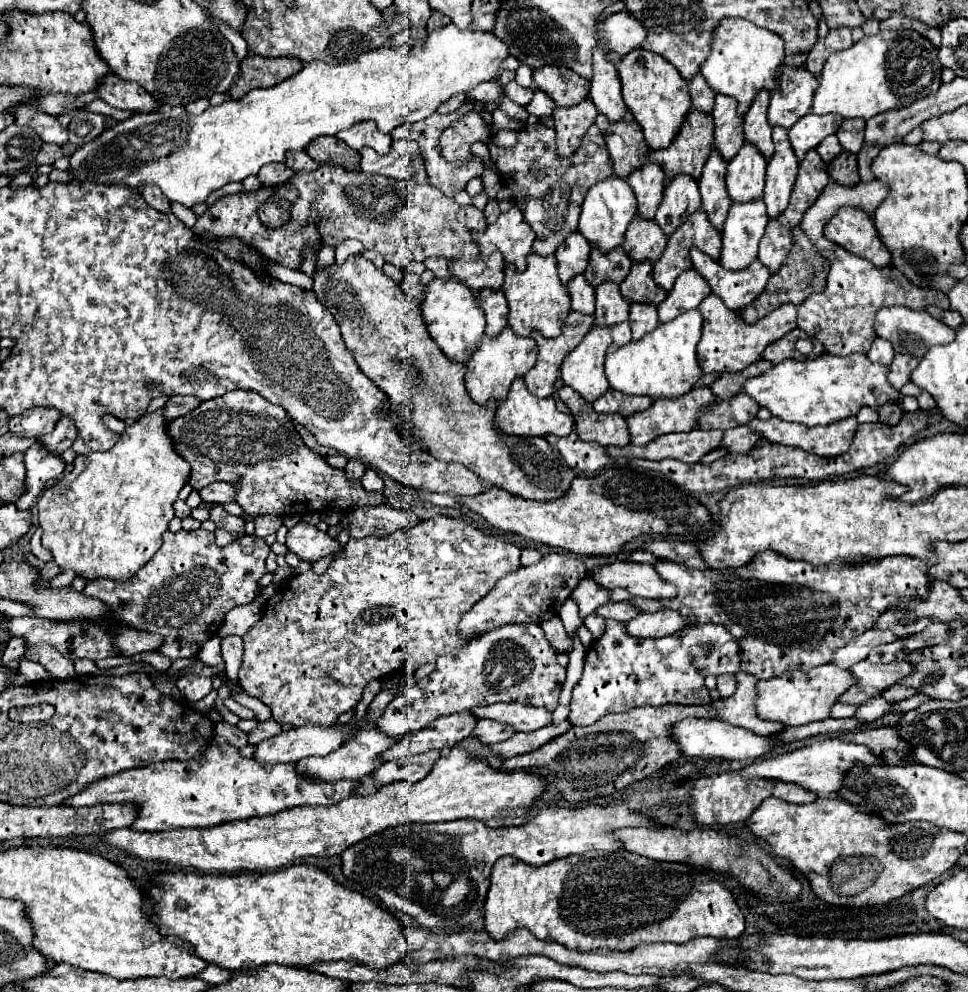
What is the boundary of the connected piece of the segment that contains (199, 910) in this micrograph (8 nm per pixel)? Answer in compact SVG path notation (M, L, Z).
M288 866L276 872L244 872L238 876L228 874L196 874L176 872L160 874L158 886L146 894L158 902L152 918L162 936L178 936L194 946L194 952L226 970L258 968L264 964L284 964L306 968L330 960L354 960L358 964L382 970L402 960L408 952L402 924L388 910L364 898L360 892L334 882L334 878L316 866Z

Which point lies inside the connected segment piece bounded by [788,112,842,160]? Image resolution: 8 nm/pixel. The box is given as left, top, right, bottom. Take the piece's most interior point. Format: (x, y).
(811, 129)

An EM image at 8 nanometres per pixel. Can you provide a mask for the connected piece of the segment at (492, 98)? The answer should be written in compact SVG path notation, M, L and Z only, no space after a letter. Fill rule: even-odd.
M484 82L484 84L478 84L474 90L468 92L476 102L498 102L500 96L502 96L502 86L500 84L492 84L492 82Z

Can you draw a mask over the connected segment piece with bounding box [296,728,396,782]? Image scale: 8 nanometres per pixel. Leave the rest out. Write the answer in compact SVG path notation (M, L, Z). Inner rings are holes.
M376 728L370 730L360 730L358 734L354 734L354 738L350 738L350 742L346 742L346 746L340 746L340 750L330 752L328 756L314 756L314 758L304 758L296 764L296 770L314 782L336 782L342 778L348 780L358 780L364 774L372 772L376 768L376 758L378 754L382 754L388 746L392 746L396 742L396 738L390 738L382 732L378 732Z

